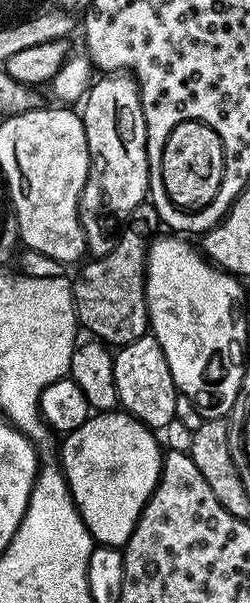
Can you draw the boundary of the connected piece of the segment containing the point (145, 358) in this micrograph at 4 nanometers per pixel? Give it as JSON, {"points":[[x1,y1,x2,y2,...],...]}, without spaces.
{"points":[[152,333,139,337,139,341,131,341,131,345,116,348,113,364,115,365,117,402,128,415,135,416,140,423,151,429,165,427,176,417,179,392,175,381,171,377,171,365,167,365,167,353,163,353,163,345,159,345,159,341]]}

